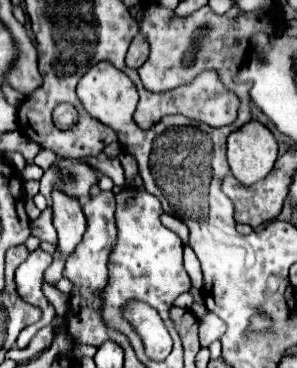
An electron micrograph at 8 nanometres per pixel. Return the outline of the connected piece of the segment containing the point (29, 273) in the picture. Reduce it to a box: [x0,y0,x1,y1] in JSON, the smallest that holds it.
[16,248,54,348]

